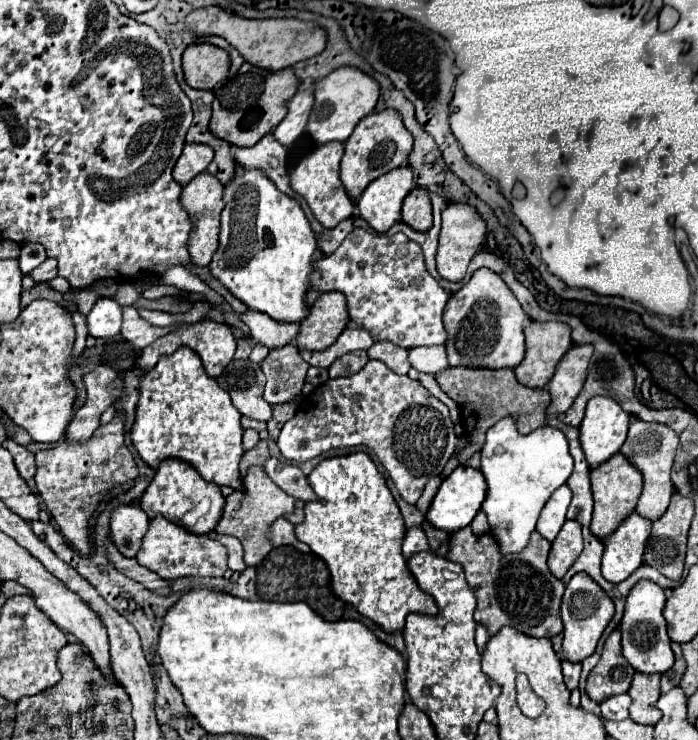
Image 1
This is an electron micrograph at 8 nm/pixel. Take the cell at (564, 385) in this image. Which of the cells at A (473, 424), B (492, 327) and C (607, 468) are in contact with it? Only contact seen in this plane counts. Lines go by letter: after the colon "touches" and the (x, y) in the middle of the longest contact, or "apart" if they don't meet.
A: touches (549, 402)
B: apart
C: apart

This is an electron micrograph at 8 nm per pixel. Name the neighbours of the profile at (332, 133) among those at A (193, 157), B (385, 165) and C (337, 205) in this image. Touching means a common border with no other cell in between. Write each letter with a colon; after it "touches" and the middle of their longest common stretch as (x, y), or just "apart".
A: apart
B: touches (357, 124)
C: touches (331, 141)

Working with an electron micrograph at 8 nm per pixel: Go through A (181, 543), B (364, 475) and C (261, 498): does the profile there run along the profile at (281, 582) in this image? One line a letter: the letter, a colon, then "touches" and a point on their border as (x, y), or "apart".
A: apart
B: touches (330, 579)
C: touches (264, 557)

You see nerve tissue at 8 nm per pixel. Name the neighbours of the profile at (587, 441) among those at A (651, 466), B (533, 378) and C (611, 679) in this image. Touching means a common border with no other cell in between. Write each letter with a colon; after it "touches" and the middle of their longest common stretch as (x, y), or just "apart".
A: touches (626, 437)
B: apart
C: apart

